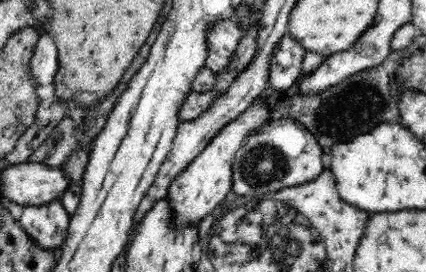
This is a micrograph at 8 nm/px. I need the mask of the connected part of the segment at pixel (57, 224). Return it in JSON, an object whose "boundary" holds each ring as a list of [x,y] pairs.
{"boundary":[[[54,199],[46,205],[23,206],[18,224],[42,250],[58,252],[68,235],[70,218],[60,200]]]}

